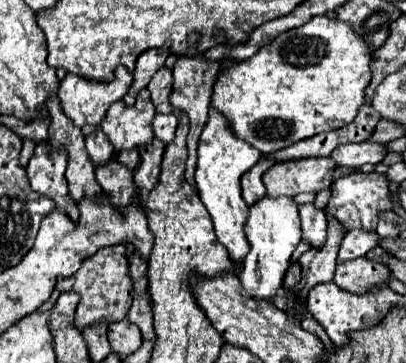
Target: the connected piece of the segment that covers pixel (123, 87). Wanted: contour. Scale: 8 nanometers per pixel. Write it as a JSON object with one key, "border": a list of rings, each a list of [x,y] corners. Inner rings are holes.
{"border":[[[119,66],[115,70],[115,82],[89,82],[85,78],[75,76],[75,74],[67,74],[65,80],[61,80],[59,94],[57,94],[61,100],[61,110],[77,128],[83,128],[85,124],[99,126],[99,122],[105,118],[109,106],[127,94],[131,80],[133,80],[131,74],[123,66]]]}

